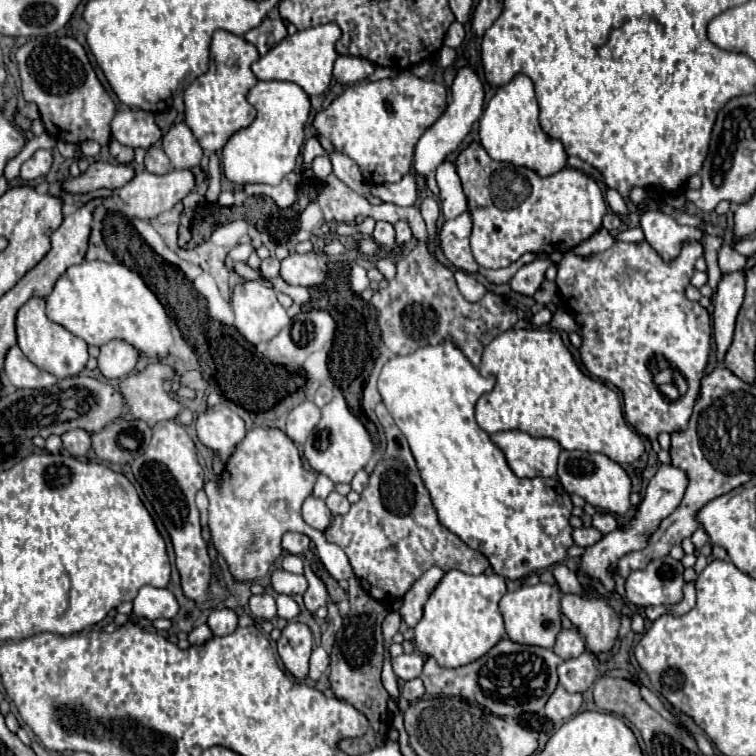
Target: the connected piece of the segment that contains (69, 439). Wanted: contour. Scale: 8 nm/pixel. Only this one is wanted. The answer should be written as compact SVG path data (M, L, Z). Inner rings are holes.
M67 431L61 439L71 457L83 457L91 449L91 435L85 435L85 431Z

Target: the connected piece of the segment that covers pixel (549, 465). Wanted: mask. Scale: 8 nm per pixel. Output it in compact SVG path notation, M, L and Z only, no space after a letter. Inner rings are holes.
M503 431L491 435L503 449L509 467L517 477L557 477L557 459L561 445L551 437L531 437L521 431Z

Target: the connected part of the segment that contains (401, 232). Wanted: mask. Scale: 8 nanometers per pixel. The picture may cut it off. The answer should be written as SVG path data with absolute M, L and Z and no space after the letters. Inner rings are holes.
M397 221L395 225L395 233L397 233L397 245L405 245L405 243L409 243L411 241L411 227L409 227L409 223L407 221Z

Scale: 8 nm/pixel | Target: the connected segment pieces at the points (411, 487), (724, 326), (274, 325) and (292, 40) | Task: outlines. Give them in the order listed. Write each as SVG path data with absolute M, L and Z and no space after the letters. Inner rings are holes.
M379 403L375 413L387 435L385 457L371 473L361 499L351 505L349 513L333 517L325 537L345 551L361 587L381 603L395 603L401 599L433 565L443 571L459 569L469 575L483 573L489 567L487 557L467 547L455 533L439 523L407 439L395 425L387 407Z
M723 273L721 281L715 291L715 311L713 311L713 337L717 345L717 359L721 361L725 357L725 351L729 349L729 343L733 339L735 331L735 319L743 303L743 291L745 291L745 273Z
M241 281L241 283L237 283L235 289L233 289L233 295L231 295L231 307L235 311L235 329L251 345L259 345L259 343L265 343L269 339L273 339L291 321L287 317L287 311L277 301L277 293L273 289L263 287L257 281Z
M335 23L317 25L305 31L297 31L291 37L285 37L279 45L269 49L265 57L251 65L251 71L257 79L275 79L275 81L289 81L299 85L309 97L321 95L331 81L333 63L337 59L335 41L341 37L341 29Z

